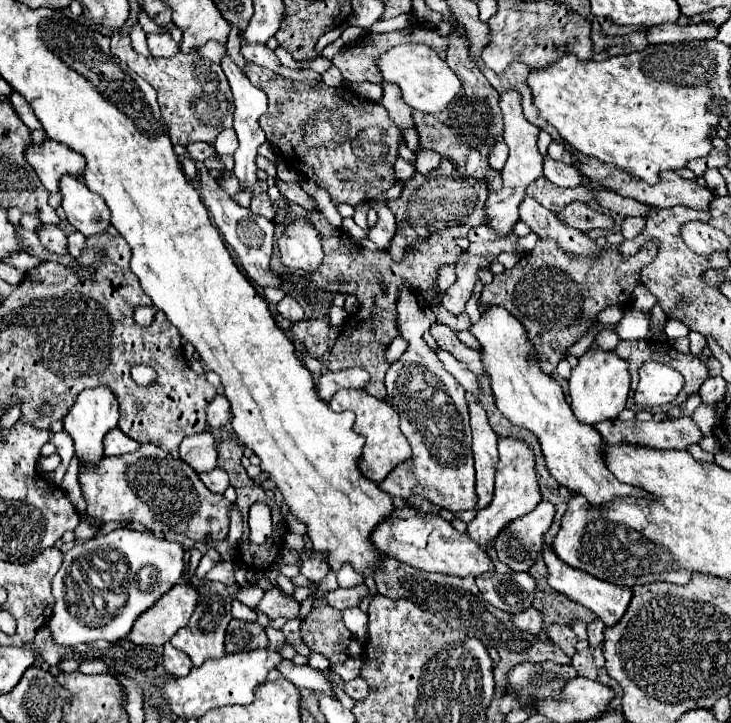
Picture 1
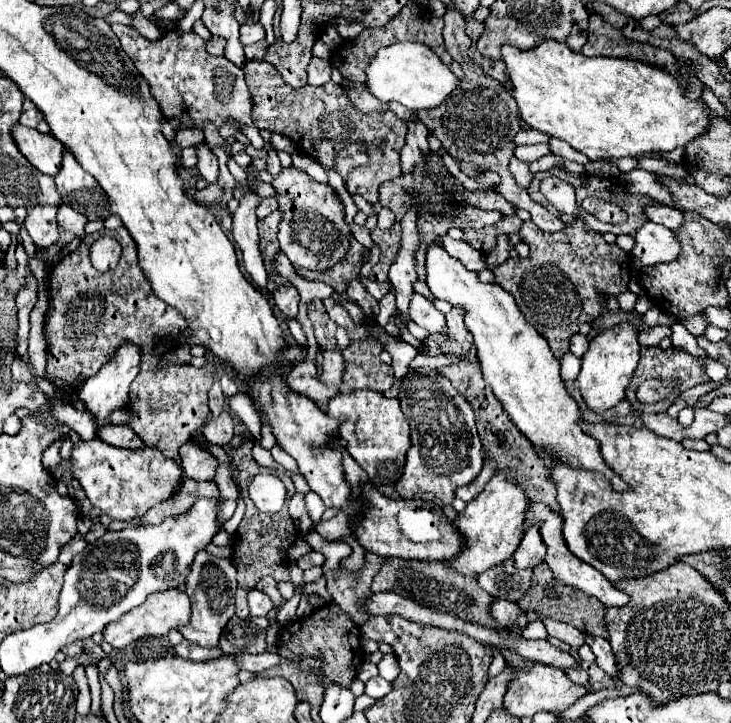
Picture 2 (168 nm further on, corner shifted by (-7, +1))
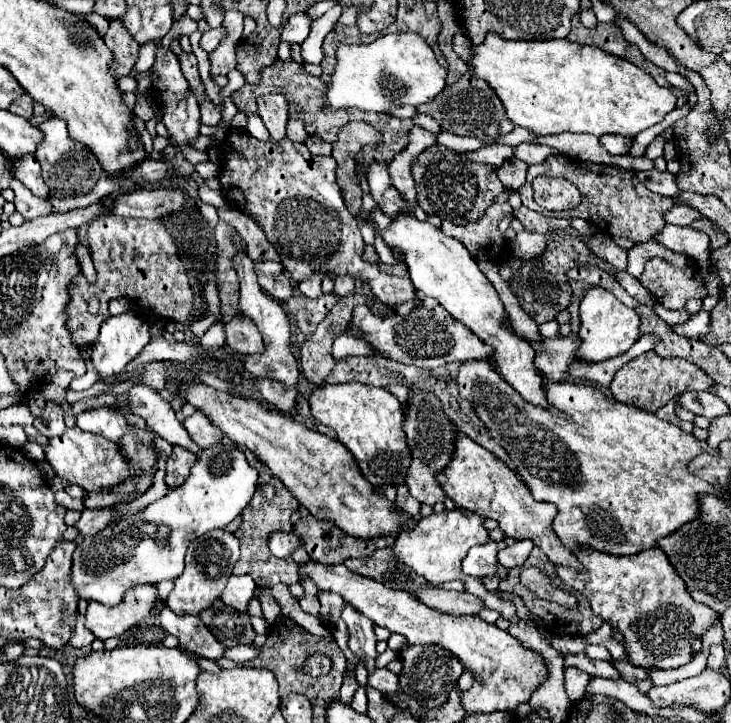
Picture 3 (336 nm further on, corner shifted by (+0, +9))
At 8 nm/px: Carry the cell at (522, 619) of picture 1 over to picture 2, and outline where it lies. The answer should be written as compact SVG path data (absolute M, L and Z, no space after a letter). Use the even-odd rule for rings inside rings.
M495 600L493 606L491 606L491 614L493 618L507 626L507 628L515 628L517 626L517 618L523 610L517 606L517 604L511 604L511 602L505 602L505 600Z

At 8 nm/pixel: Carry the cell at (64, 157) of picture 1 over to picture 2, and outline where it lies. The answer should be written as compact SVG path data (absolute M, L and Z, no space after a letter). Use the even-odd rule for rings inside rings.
M15 126L13 138L15 138L19 150L23 152L23 156L37 170L41 170L41 172L45 172L49 176L55 176L59 172L67 146L61 144L59 140L55 140L55 136L41 134L35 128Z

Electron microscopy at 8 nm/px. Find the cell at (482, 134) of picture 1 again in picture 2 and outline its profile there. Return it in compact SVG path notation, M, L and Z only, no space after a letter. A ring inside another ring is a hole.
M447 6L447 14L443 16L445 28L443 28L443 38L445 38L445 48L451 54L455 62L461 64L465 78L461 84L455 88L453 96L449 96L439 108L433 110L419 110L417 118L429 128L429 132L443 144L447 154L455 160L459 170L467 174L473 180L481 180L487 172L497 172L501 182L495 186L495 192L501 194L505 200L515 204L515 208L523 208L531 214L531 220L543 230L543 232L559 232L567 224L547 212L541 204L537 204L525 188L521 188L511 172L507 170L509 158L513 156L515 150L515 134L519 132L519 110L517 102L513 100L511 92L501 86L497 80L487 76L467 54L471 46L471 38L465 32L463 16L455 12L455 8Z

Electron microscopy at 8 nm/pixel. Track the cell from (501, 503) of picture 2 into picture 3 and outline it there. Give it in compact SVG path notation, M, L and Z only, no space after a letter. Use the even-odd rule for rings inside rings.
M454 508L454 512L444 510L440 514L430 514L430 516L422 518L416 526L400 532L392 544L392 552L394 552L396 562L410 566L416 574L420 574L428 582L440 586L446 580L464 582L466 574L460 568L462 558L466 556L466 552L472 546L484 544L488 540L490 538L488 538L488 530L482 526L482 516L478 516L478 514L464 516Z

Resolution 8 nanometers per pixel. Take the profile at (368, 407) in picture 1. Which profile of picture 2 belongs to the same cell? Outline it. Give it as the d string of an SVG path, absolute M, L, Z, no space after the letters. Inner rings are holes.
M351 390L337 394L327 404L327 414L343 418L351 424L341 430L341 438L347 442L347 452L369 474L369 482L373 486L391 490L403 474L405 454L411 446L409 424L399 408L399 400L387 398L375 390Z

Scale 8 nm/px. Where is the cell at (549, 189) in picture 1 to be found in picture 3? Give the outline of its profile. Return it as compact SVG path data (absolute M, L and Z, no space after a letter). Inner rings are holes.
M546 158L542 164L534 164L528 168L528 180L518 190L522 196L522 204L530 210L536 210L536 202L532 198L532 180L536 176L540 176L540 172L546 176L570 180L572 184L576 184L576 188L582 194L580 206L570 212L560 212L560 216L566 216L566 218L580 216L584 220L592 220L596 226L600 226L608 234L612 234L612 236L618 234L620 238L628 238L634 244L642 244L642 242L648 242L650 238L654 238L666 226L664 212L668 212L670 208L676 206L676 202L672 198L650 192L644 184L638 182L636 174L630 170L610 166L610 164L592 164L592 162L584 164L584 162L572 160L572 158Z

